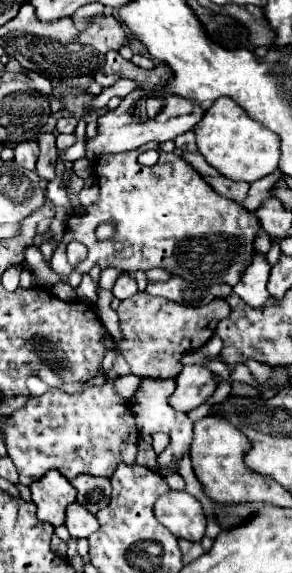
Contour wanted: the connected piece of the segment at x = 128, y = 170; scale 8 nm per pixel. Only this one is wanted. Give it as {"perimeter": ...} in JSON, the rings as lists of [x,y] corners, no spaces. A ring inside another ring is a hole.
{"perimeter":[[[148,143],[132,153],[106,153],[100,157],[100,161],[94,161],[94,173],[96,181],[100,187],[100,197],[98,203],[90,207],[82,207],[82,217],[80,211],[74,213],[66,223],[66,233],[62,243],[56,247],[50,267],[56,271],[64,281],[68,279],[72,265],[66,259],[66,245],[70,241],[80,241],[88,247],[88,257],[78,263],[80,273],[88,273],[94,265],[100,265],[100,269],[114,267],[124,273],[134,273],[134,271],[148,271],[154,267],[166,269],[172,275],[178,275],[186,281],[200,281],[202,285],[214,285],[214,283],[228,283],[236,285],[248,267],[254,247],[252,241],[256,233],[260,231],[260,221],[246,211],[240,203],[228,201],[222,195],[216,195],[206,181],[178,155],[174,153],[164,153],[160,145]],[[146,149],[156,149],[160,153],[160,161],[154,167],[144,167],[136,159],[142,151]],[[104,221],[112,221],[116,227],[116,233],[108,241],[98,241],[96,239],[96,227]]]}

